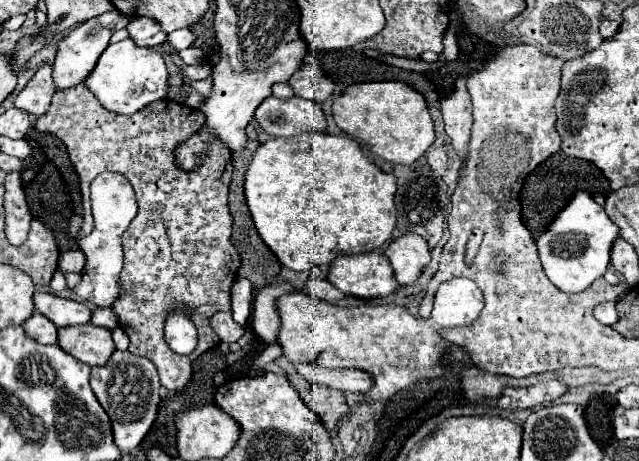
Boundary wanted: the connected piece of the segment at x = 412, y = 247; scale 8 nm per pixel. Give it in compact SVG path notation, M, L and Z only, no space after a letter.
M416 234L402 236L386 248L386 256L394 268L394 278L400 286L412 284L430 264L430 250L424 238Z

